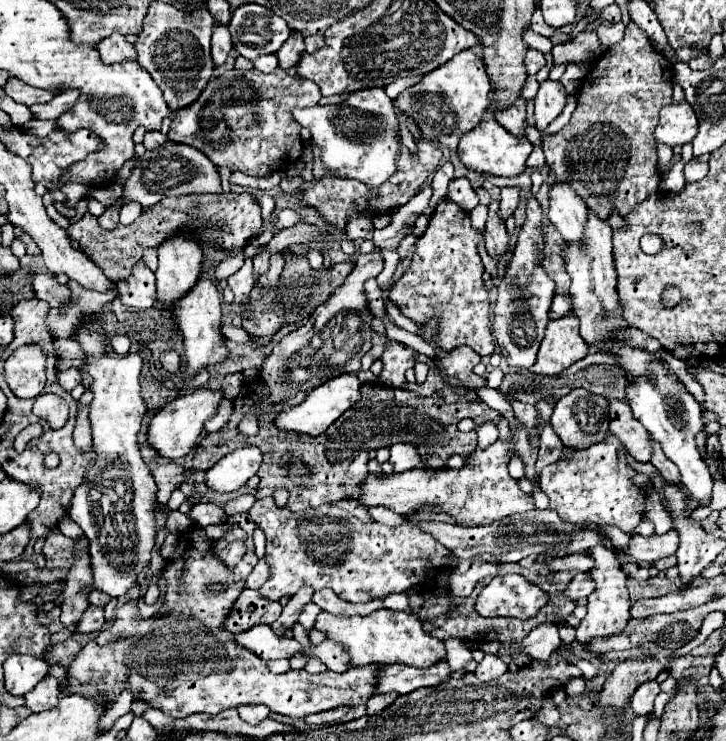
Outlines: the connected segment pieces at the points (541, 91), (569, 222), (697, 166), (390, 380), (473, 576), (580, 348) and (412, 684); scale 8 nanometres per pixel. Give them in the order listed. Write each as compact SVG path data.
M547 79L540 83L534 99L534 119L538 131L544 131L564 109L567 92L560 81Z
M554 181L554 187L550 189L548 197L550 197L548 209L550 223L560 231L564 241L570 243L580 241L588 211L586 203L572 187L568 187L566 181Z
M694 159L684 167L686 181L698 181L698 179L702 179L706 173L708 173L708 163L700 163L700 161L694 161Z
M388 341L386 349L382 353L382 375L380 375L380 383L386 387L404 387L406 385L406 369L416 365L416 351L408 345L396 343L396 341Z
M474 561L472 567L462 575L450 569L448 571L448 595L452 597L450 609L456 607L456 597L468 597L482 577L495 576L496 571L498 571L498 565L482 563L482 561Z
M574 313L554 319L546 327L542 347L538 351L538 361L530 367L536 375L560 375L572 363L584 359L590 353L586 341L578 333L578 317Z
M438 663L438 667L428 667L426 671L418 671L416 667L402 667L402 665L390 665L380 667L376 675L374 693L412 693L420 687L434 687L444 681L448 681L450 667L448 663Z

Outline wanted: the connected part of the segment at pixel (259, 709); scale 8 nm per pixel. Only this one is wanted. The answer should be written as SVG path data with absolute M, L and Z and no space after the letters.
M240 705L238 713L246 723L256 725L256 723L264 721L270 715L270 709L266 705Z

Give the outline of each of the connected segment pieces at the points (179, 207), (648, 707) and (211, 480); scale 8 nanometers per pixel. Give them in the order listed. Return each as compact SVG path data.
M222 193L222 195L184 195L184 197L164 197L152 207L144 207L142 215L130 225L118 225L114 231L102 231L98 219L90 213L84 213L74 225L66 229L70 239L76 239L80 247L92 255L92 261L104 271L104 275L116 283L116 279L124 279L130 275L134 263L142 259L142 251L146 247L158 247L166 237L186 231L192 239L200 243L220 245L228 253L242 251L252 237L260 233L262 217L260 205L254 203L248 193Z
M650 681L650 683L644 683L642 687L638 687L638 691L634 693L632 705L630 705L634 715L638 715L638 717L652 715L654 699L656 699L658 693L660 693L660 685L656 681Z
M242 447L214 463L206 471L204 481L216 493L232 493L240 489L252 475L256 475L260 463L262 455L256 447Z

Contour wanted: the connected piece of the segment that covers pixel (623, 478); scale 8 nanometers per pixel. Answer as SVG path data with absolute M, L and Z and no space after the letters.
M608 433L602 443L588 449L574 451L570 459L546 465L540 471L540 489L550 497L550 509L558 511L562 519L576 525L616 525L624 533L632 535L632 529L640 523L644 513L646 489L632 483L636 471L628 465L626 447Z

